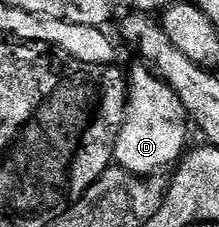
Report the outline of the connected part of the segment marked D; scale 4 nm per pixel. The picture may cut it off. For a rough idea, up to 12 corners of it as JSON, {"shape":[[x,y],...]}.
{"shape":[[149,67],[128,72],[114,164],[149,178],[183,159],[188,117]]}

